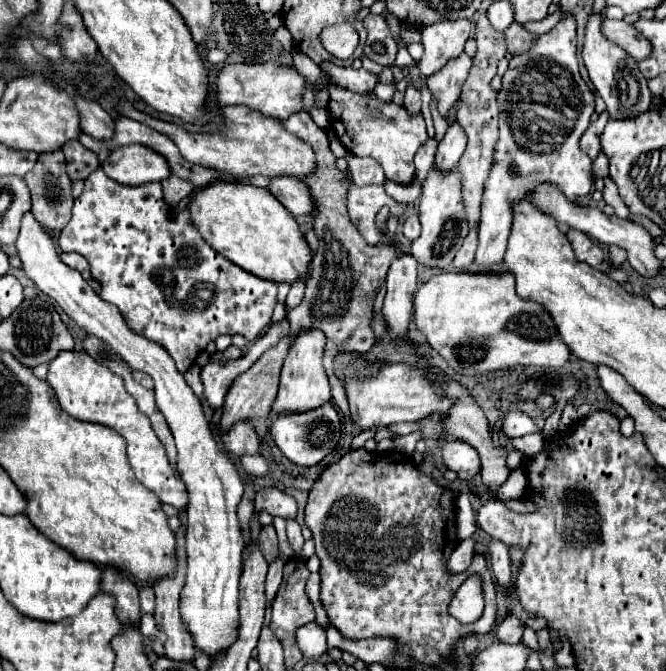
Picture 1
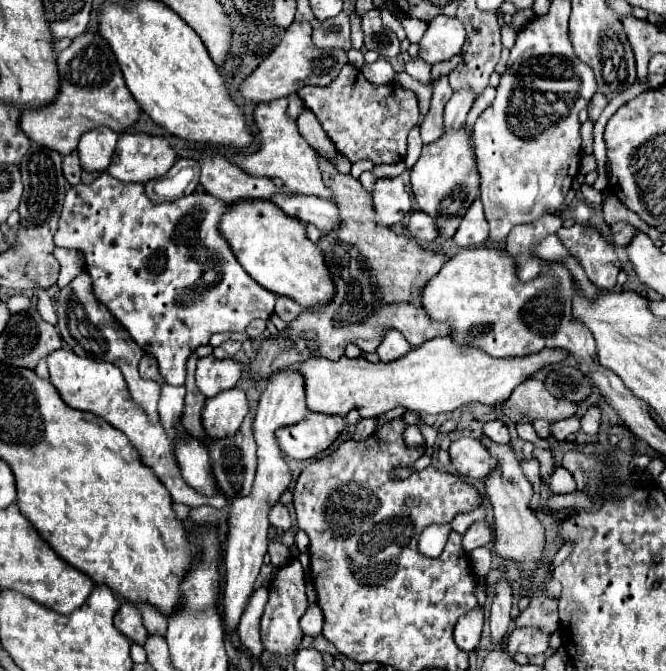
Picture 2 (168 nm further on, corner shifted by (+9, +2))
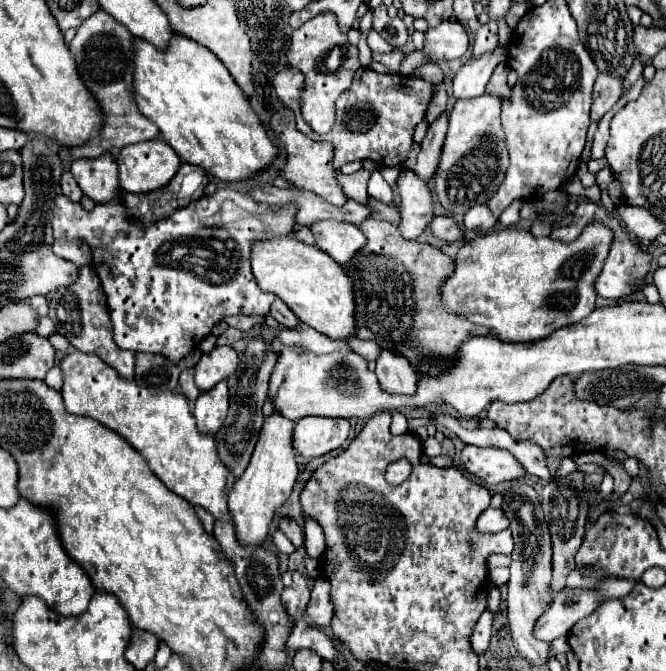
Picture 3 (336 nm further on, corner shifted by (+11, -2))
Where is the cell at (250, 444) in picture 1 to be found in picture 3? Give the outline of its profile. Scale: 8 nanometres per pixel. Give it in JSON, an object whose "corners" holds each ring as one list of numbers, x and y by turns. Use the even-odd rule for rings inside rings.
{"corners":[[220,381,216,387,212,387,212,391,198,395,194,403,194,417,202,433,216,433,222,427,228,415,228,399,226,381]]}

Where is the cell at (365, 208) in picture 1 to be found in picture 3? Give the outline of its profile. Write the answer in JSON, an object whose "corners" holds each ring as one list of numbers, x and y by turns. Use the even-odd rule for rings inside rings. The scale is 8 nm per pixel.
{"corners":[[404,169,398,177,398,191,402,195,400,205,400,233,406,239,416,239,424,233,434,215,434,197,424,181,420,181,410,169]]}

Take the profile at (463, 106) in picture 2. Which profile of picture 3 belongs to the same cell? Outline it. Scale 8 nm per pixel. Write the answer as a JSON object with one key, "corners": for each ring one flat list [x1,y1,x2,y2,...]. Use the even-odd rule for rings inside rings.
{"corners":[[498,45,496,51,482,55,480,59,468,59,454,77,454,97,456,99,472,99,484,93,486,83,490,81,492,71,496,65,506,63,506,47]]}

